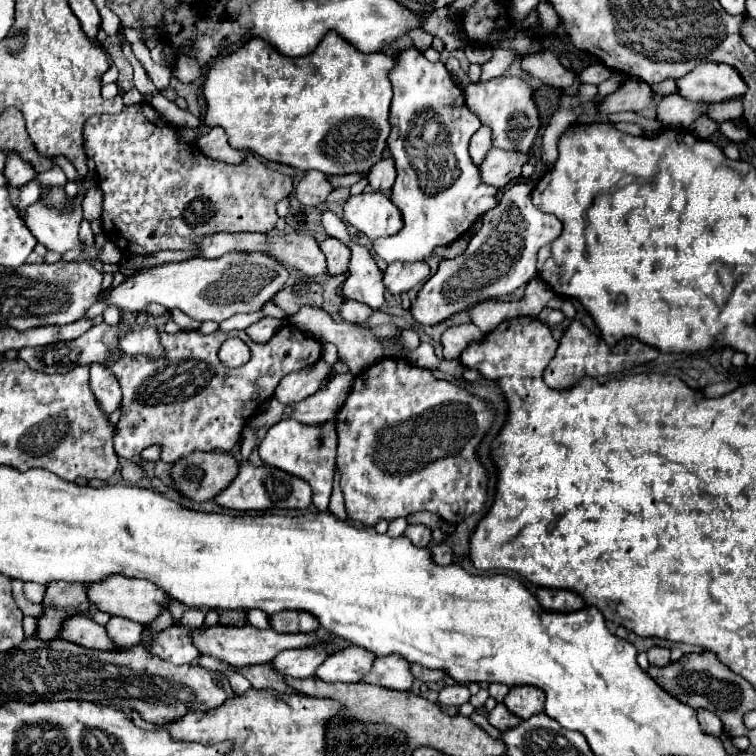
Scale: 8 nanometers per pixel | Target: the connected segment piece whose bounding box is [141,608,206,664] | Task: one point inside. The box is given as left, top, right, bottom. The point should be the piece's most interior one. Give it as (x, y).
(174, 644)

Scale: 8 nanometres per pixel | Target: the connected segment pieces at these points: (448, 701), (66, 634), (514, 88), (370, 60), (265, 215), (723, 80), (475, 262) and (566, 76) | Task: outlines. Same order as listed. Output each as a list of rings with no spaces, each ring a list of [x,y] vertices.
[[[453,684],[453,686],[445,686],[441,692],[439,692],[439,698],[437,702],[443,704],[443,706],[461,706],[465,702],[469,702],[469,690],[467,686],[463,684]]]
[[[73,616],[63,624],[61,638],[67,642],[75,642],[85,648],[93,650],[123,650],[121,646],[115,646],[111,638],[107,638],[107,628],[91,622],[87,616]]]
[[[499,76],[499,78],[493,78],[489,82],[469,84],[465,88],[465,102],[467,102],[469,110],[479,116],[481,124],[485,124],[493,130],[493,146],[497,146],[497,148],[519,148],[519,150],[531,148],[531,144],[533,144],[533,140],[541,128],[541,120],[539,120],[539,110],[535,104],[535,88],[525,78]]]
[[[329,32],[321,44],[317,46],[317,50],[313,54],[307,54],[307,56],[301,56],[301,58],[287,58],[287,56],[281,56],[279,52],[275,52],[267,42],[263,42],[261,38],[253,38],[249,40],[245,46],[241,46],[239,50],[219,58],[211,70],[207,72],[205,76],[205,82],[201,86],[203,90],[203,98],[205,98],[205,104],[207,104],[207,110],[203,114],[203,120],[209,128],[213,126],[219,126],[227,132],[229,136],[229,144],[237,150],[251,150],[255,154],[259,154],[261,158],[269,160],[269,162],[279,162],[279,164],[287,164],[287,166],[293,166],[297,170],[319,170],[327,176],[331,174],[351,174],[351,172],[361,172],[361,174],[367,174],[371,170],[371,166],[381,160],[381,154],[387,146],[387,136],[389,136],[389,106],[391,106],[391,82],[389,82],[389,70],[391,66],[395,66],[395,60],[393,56],[385,56],[383,52],[373,52],[373,54],[363,54],[359,50],[355,50],[349,42],[345,42],[339,34],[335,32]]]
[[[125,106],[121,114],[97,114],[83,126],[87,156],[97,164],[99,188],[103,192],[103,232],[123,252],[131,256],[149,256],[161,250],[193,250],[205,234],[219,232],[271,232],[279,220],[275,206],[293,190],[291,178],[267,168],[255,156],[243,164],[227,164],[201,154],[195,144],[179,140],[175,128],[163,120],[151,106]]]
[[[705,62],[677,80],[677,94],[691,102],[725,102],[741,98],[747,84],[727,64]]]
[[[525,182],[511,184],[503,192],[499,206],[485,214],[485,224],[469,242],[467,252],[451,260],[441,260],[439,270],[425,282],[411,306],[411,314],[417,322],[423,326],[435,326],[469,306],[509,296],[537,276],[537,252],[561,234],[561,222],[531,204],[531,190],[533,188]]]
[[[541,50],[535,54],[523,54],[521,66],[525,72],[529,72],[533,80],[551,84],[555,88],[571,88],[577,80],[577,76],[569,72],[567,68],[563,68],[561,62],[555,58],[555,54],[549,50]]]

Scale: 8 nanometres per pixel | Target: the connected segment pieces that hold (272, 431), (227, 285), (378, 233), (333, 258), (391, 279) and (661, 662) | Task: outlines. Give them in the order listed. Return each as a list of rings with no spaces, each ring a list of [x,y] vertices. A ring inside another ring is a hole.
[[[291,418],[277,422],[271,426],[259,444],[259,456],[263,464],[269,464],[273,468],[279,468],[283,472],[289,472],[293,476],[299,476],[309,482],[313,492],[313,504],[317,510],[325,510],[329,506],[331,488],[333,488],[333,470],[335,470],[335,448],[337,448],[337,432],[335,432],[335,420],[309,426],[295,422]]]
[[[223,254],[223,258],[191,258],[185,262],[167,262],[149,270],[141,270],[113,292],[103,292],[101,302],[117,306],[121,310],[141,312],[147,304],[157,302],[167,310],[179,308],[187,316],[205,322],[223,322],[239,312],[257,312],[282,289],[289,277],[285,266],[275,262],[267,254]],[[267,278],[273,280],[267,284]]]
[[[363,192],[345,202],[345,220],[367,238],[393,236],[403,228],[399,208],[383,192]]]
[[[325,238],[321,244],[323,254],[327,256],[327,264],[329,264],[329,276],[339,276],[347,272],[347,264],[351,258],[351,250],[339,242],[337,238]]]
[[[393,262],[387,266],[383,274],[383,282],[387,290],[393,294],[409,292],[415,284],[429,278],[427,262]]]
[[[651,648],[651,650],[647,650],[649,664],[653,664],[653,666],[667,666],[671,662],[669,654],[671,652],[667,648]]]

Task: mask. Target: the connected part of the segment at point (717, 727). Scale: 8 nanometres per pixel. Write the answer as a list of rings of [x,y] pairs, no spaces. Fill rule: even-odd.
[[[697,710],[697,718],[699,718],[699,724],[701,724],[701,730],[705,734],[711,734],[711,736],[721,736],[723,734],[723,722],[719,722],[719,718],[707,710]]]

